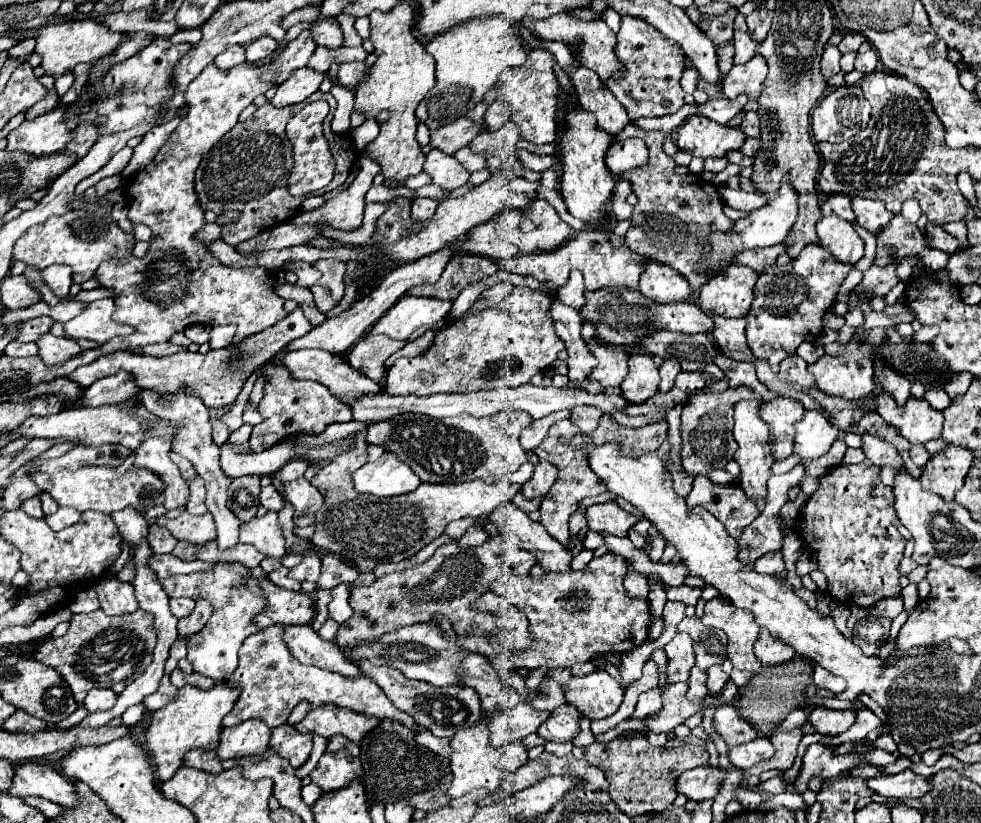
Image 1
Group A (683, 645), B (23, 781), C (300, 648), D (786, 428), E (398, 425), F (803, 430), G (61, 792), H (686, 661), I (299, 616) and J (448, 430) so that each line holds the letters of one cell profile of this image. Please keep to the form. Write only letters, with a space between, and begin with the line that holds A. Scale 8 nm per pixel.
A H
B G
C
D
E J
F
I

